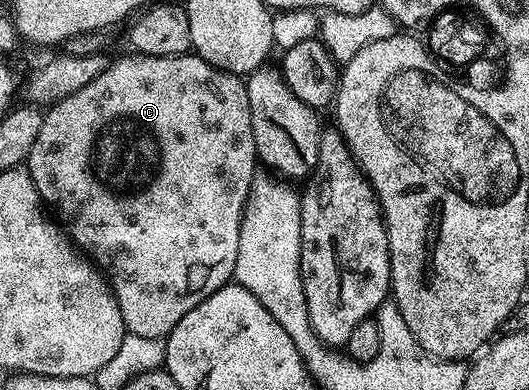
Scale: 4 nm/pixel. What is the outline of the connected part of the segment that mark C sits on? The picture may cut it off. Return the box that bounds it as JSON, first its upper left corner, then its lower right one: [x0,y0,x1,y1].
[25,53,257,340]

